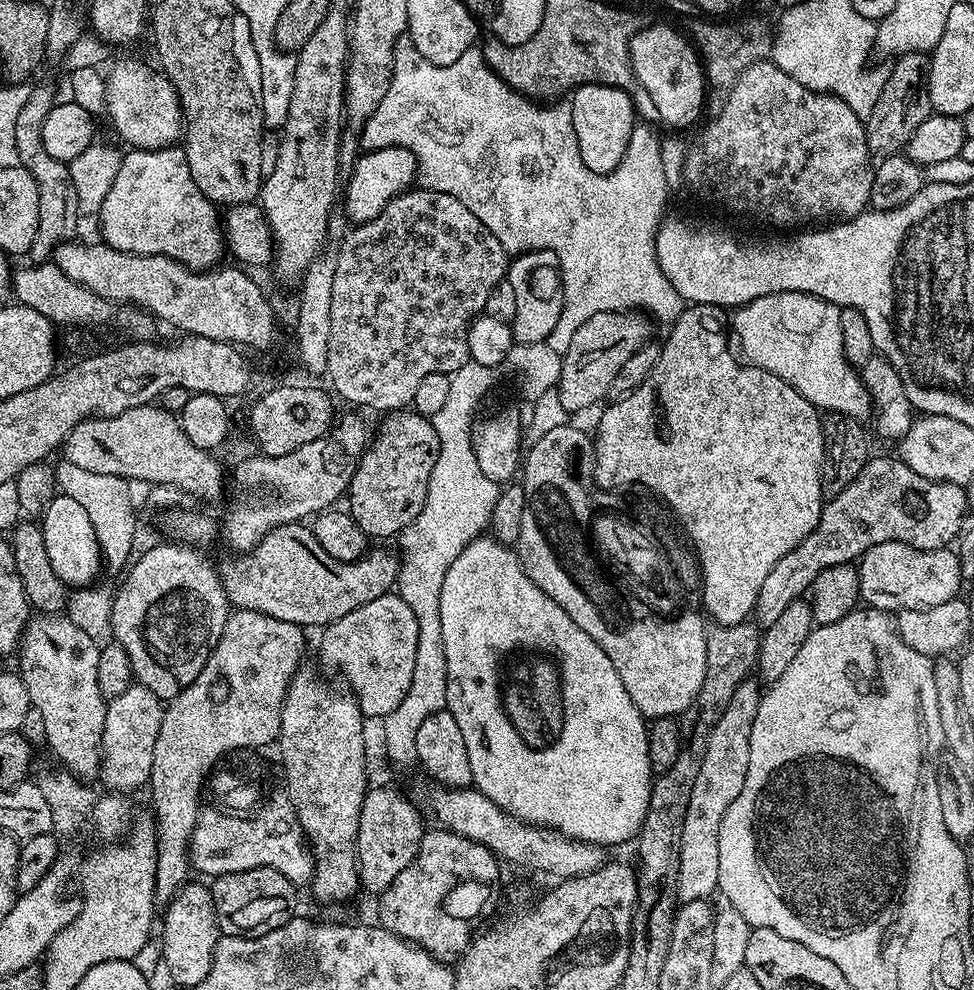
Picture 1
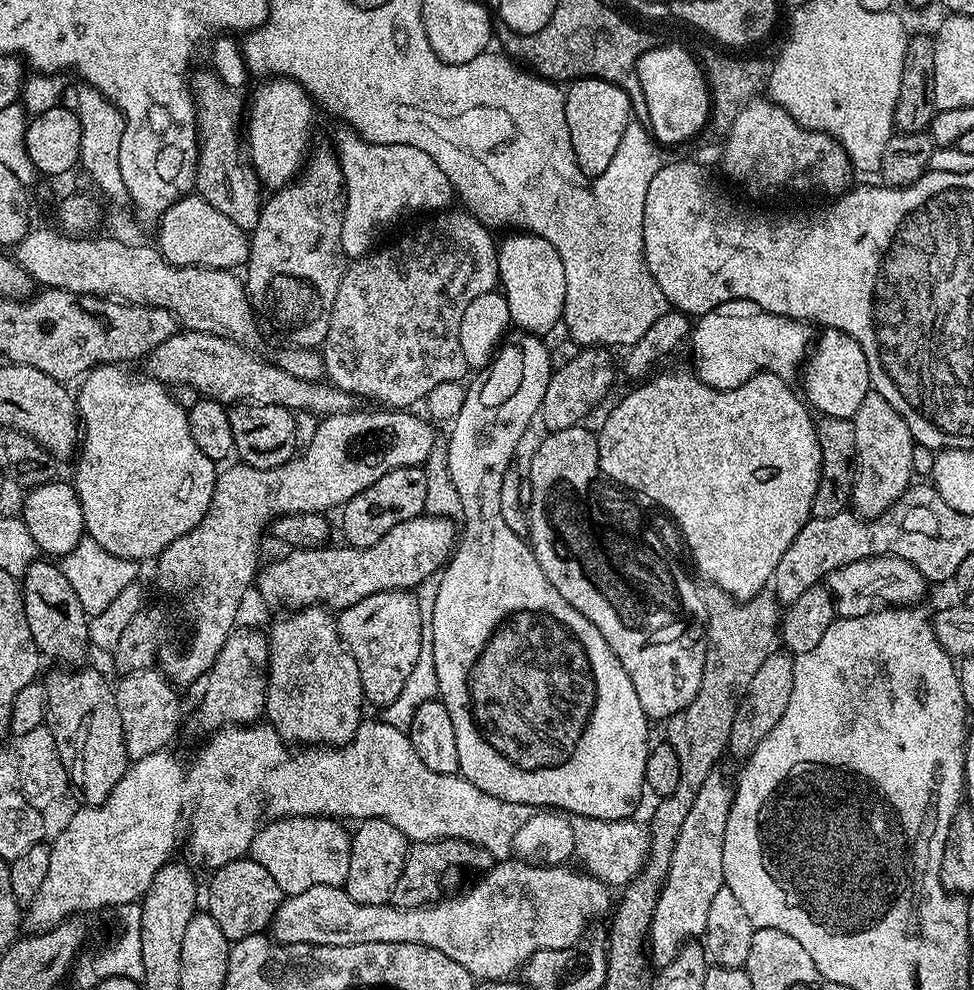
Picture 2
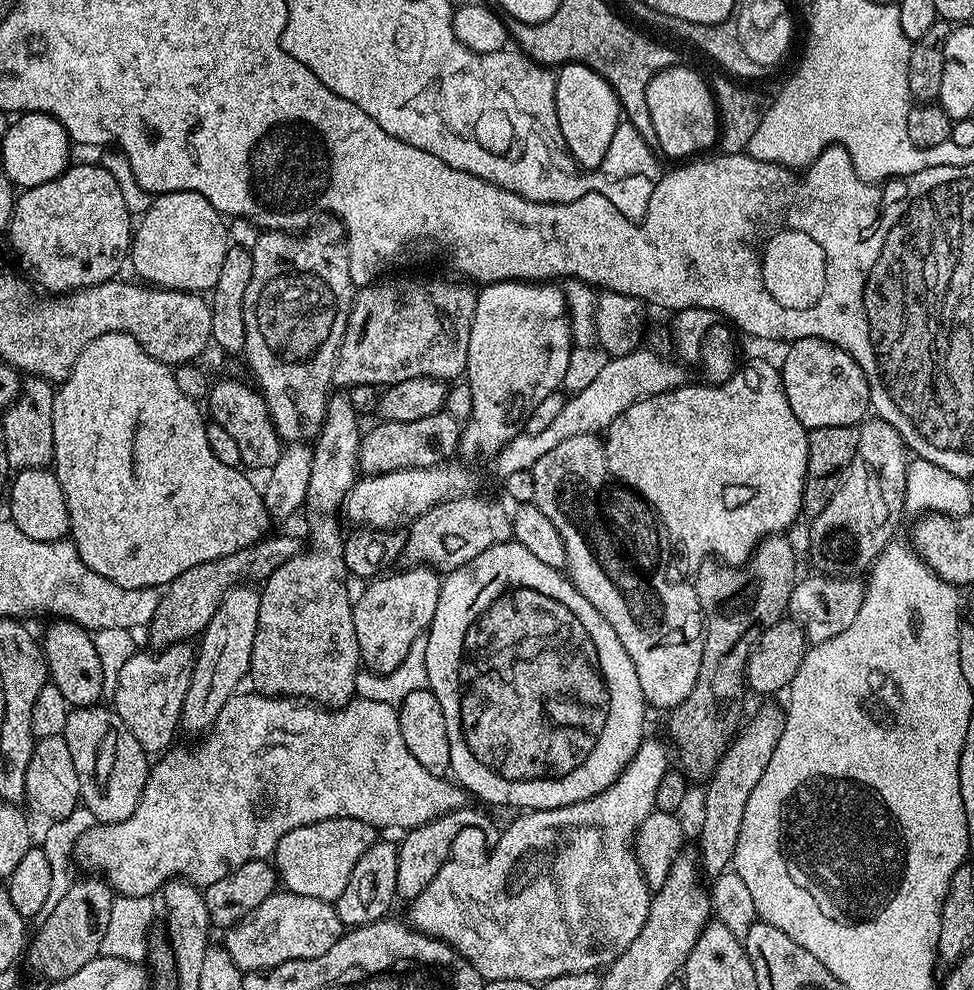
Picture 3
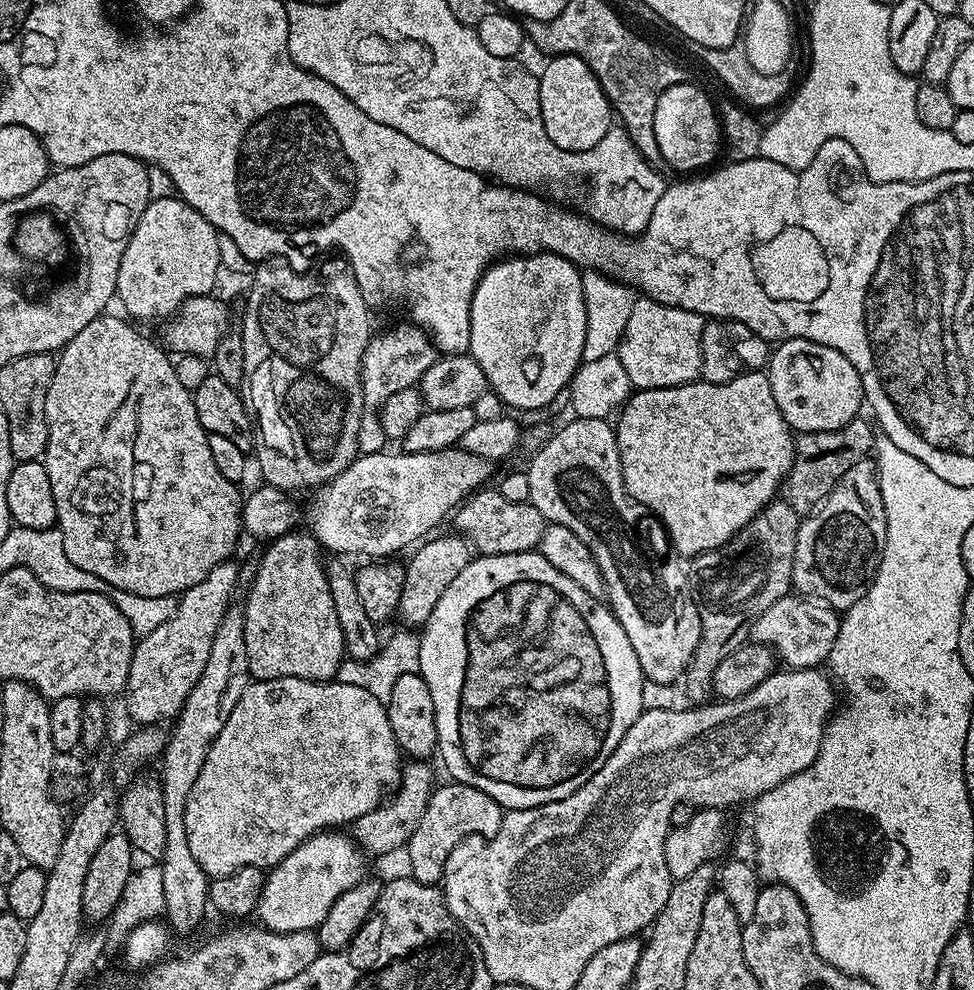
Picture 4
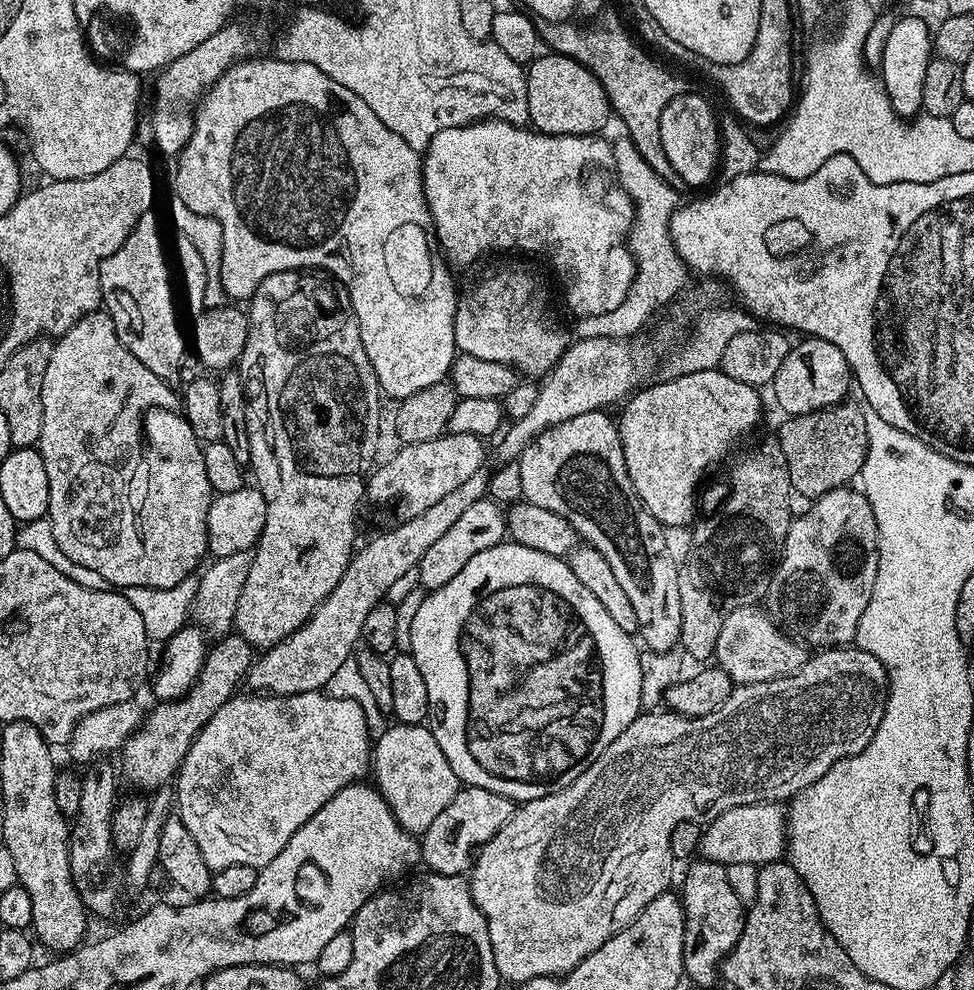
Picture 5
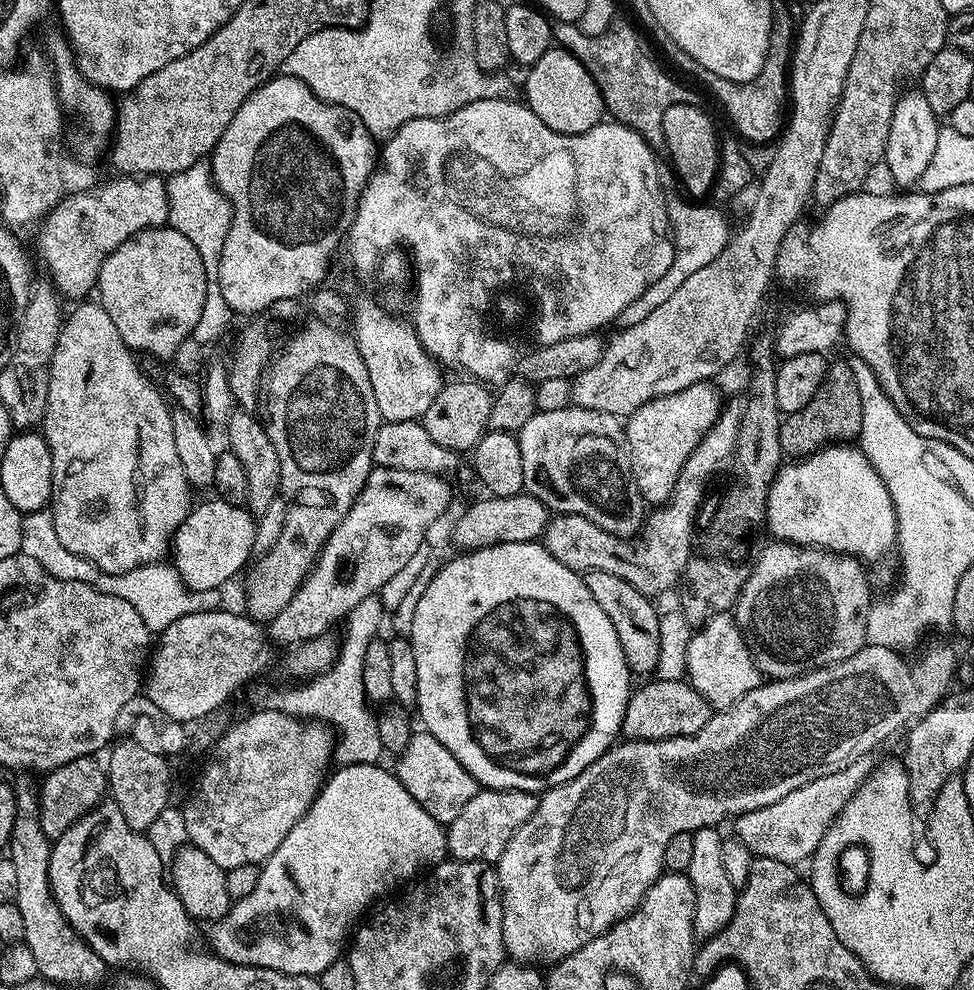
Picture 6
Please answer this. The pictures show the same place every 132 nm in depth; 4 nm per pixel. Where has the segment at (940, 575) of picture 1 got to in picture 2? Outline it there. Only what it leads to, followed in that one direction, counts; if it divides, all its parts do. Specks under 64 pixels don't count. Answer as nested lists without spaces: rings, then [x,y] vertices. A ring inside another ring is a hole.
[[[867,556],[831,572],[826,586],[832,591],[837,617],[865,616],[885,606],[912,606],[924,596],[926,581],[909,560],[897,556]]]

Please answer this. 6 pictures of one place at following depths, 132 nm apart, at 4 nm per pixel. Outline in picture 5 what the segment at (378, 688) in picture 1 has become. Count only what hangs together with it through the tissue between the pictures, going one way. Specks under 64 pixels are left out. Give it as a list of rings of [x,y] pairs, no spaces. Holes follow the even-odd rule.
[[[491,498],[474,502],[474,506],[468,507],[458,517],[458,522],[454,522],[454,526],[450,526],[450,530],[446,530],[446,534],[442,534],[442,538],[438,538],[438,542],[434,542],[434,546],[423,554],[418,567],[419,587],[431,590],[446,586],[446,582],[450,582],[450,578],[454,578],[454,574],[458,574],[458,570],[462,570],[462,566],[466,566],[466,562],[474,558],[474,554],[482,554],[482,550],[490,550],[495,544],[501,543],[505,536],[505,509]]]

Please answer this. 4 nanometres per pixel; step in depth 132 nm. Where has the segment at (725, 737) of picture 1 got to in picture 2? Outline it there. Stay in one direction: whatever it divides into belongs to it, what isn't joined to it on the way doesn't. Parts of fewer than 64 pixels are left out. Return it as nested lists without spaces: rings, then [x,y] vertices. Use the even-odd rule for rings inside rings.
[[[717,770],[702,782],[702,790],[698,790],[698,798],[690,805],[686,814],[686,822],[682,822],[682,834],[678,834],[678,842],[674,846],[674,854],[670,858],[670,870],[664,879],[664,885],[658,898],[658,906],[654,906],[654,918],[648,931],[647,951],[653,965],[663,966],[674,962],[674,958],[685,944],[703,937],[706,930],[706,918],[710,915],[710,905],[714,902],[714,894],[725,887],[722,870],[722,842],[726,834],[726,818],[730,818],[730,806],[734,795],[733,785]]]

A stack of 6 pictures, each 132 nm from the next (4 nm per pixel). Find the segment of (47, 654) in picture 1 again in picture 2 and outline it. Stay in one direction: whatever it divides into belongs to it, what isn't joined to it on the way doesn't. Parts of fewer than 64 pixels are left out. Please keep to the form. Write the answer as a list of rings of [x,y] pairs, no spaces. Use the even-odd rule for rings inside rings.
[[[93,667],[85,668],[85,672],[60,670],[64,672],[52,672],[43,677],[48,703],[44,724],[57,743],[68,771],[71,791],[80,795],[81,805],[93,808],[110,798],[114,786],[118,786],[122,774],[126,774],[130,761],[113,685],[109,677],[96,672]]]

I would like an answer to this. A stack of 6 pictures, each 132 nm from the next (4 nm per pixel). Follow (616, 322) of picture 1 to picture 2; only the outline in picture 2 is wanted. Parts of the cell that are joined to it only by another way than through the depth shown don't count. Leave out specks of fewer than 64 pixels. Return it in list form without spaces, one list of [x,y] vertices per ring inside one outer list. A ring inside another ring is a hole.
[[[587,347],[567,365],[557,367],[547,383],[540,413],[548,432],[557,432],[581,425],[583,420],[608,394],[614,382],[614,370],[605,349]]]

